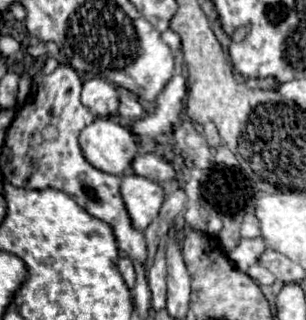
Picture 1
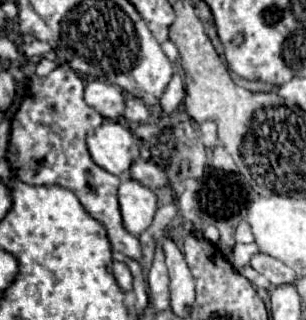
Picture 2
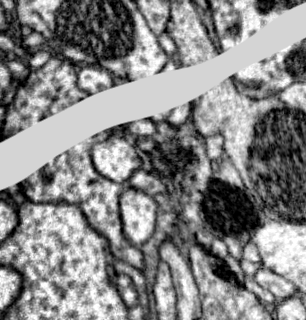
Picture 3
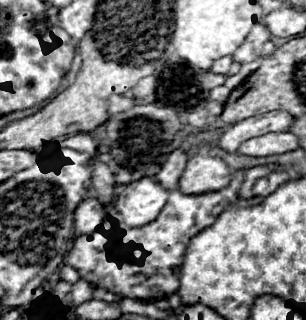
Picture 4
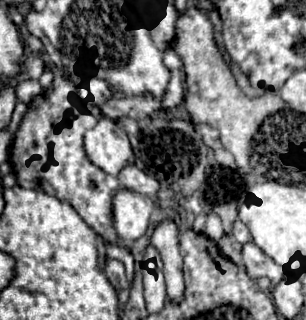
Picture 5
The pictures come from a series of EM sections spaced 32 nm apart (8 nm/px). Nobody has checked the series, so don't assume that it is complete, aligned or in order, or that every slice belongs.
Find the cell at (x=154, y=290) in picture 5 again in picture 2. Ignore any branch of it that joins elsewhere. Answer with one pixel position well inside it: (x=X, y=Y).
(x=159, y=279)

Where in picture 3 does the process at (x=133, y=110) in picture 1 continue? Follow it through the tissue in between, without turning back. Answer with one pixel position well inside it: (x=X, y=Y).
(x=142, y=128)

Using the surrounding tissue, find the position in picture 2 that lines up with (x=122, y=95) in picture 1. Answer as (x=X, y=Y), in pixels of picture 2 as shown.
(x=130, y=100)

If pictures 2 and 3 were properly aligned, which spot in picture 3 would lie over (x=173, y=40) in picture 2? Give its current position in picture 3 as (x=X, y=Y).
(x=169, y=31)

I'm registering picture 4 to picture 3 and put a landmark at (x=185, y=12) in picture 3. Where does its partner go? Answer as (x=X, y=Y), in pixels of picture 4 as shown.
(x=12, y=137)

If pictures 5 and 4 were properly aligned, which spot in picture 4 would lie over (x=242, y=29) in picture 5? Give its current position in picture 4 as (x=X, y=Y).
(x=23, y=88)

